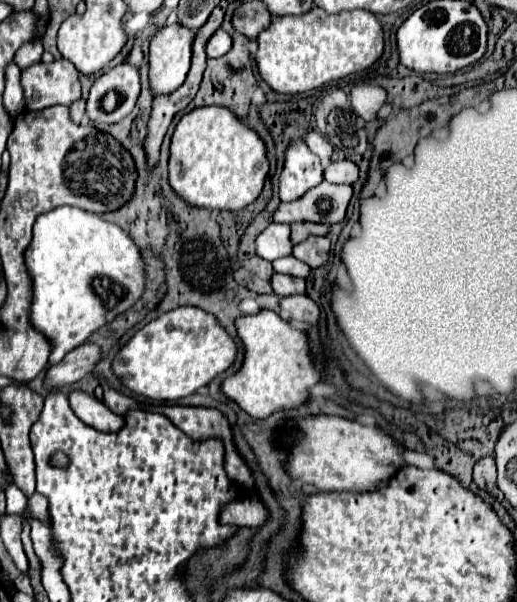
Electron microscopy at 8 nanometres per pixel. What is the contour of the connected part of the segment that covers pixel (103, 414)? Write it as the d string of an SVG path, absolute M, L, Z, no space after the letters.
M69 393L69 403L83 423L89 423L99 431L117 431L123 427L123 419L89 393Z

